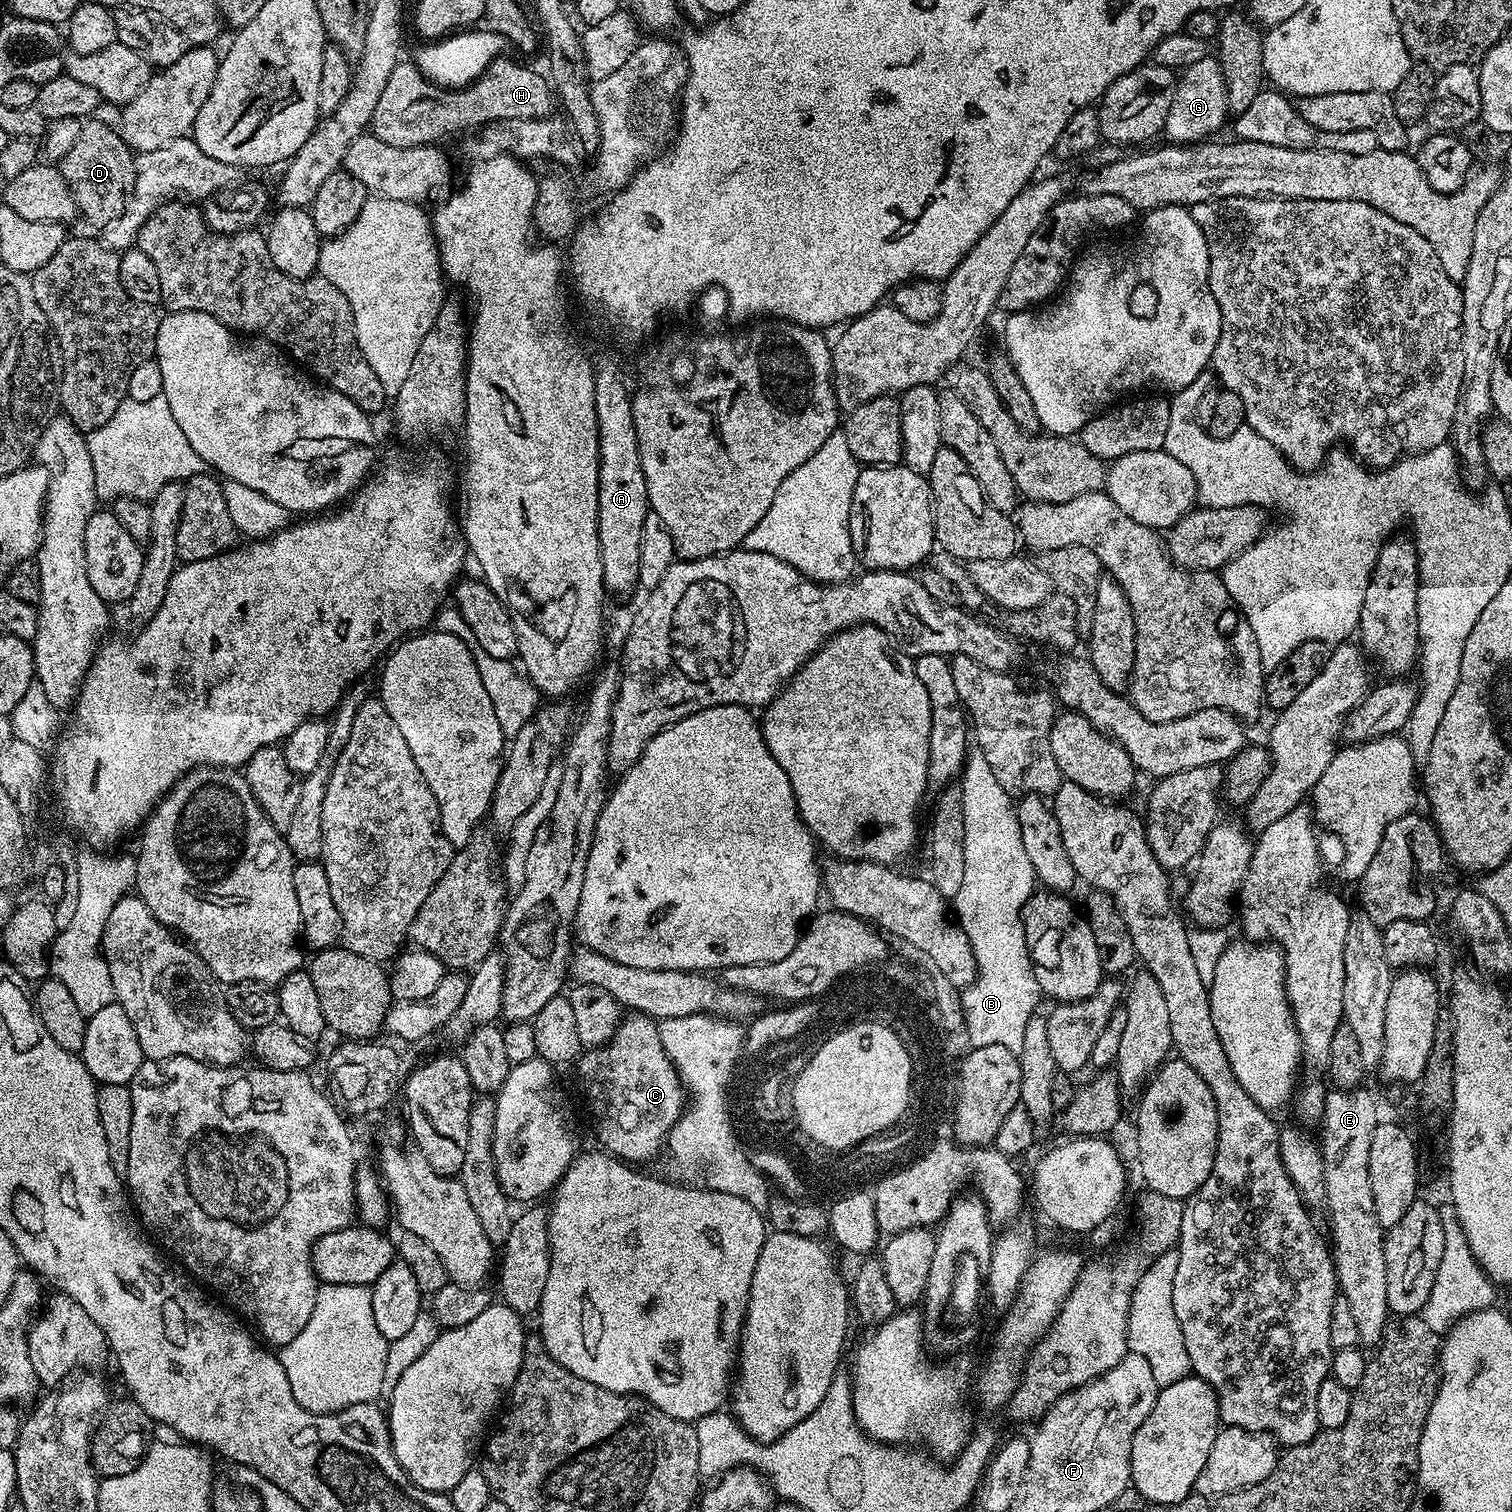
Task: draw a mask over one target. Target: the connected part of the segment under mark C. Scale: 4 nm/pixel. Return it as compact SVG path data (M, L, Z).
M643 1012L625 1015L607 1044L587 1049L575 1068L603 1151L625 1162L652 1160L665 1151L668 1131L684 1115L686 1089L662 1046L657 1021Z

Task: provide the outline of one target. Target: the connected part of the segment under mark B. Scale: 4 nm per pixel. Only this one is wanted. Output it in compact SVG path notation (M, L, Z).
M975 742L968 745L968 756L964 759L964 771L958 777L958 787L962 790L962 818L966 830L966 842L964 843L966 846L966 871L962 874L962 886L958 889L954 901L954 916L962 926L966 938L970 938L970 946L974 950L974 958L976 959L976 980L969 988L963 989L961 995L961 1006L964 1013L963 1030L968 1033L968 1043L973 1048L978 1046L1006 1046L1006 1050L1018 1054L1022 1050L1022 1037L1024 1037L1026 1031L1026 1022L1030 1022L1030 1018L1037 1011L1036 1003L1042 1000L1042 993L1032 969L1032 959L1028 953L1028 943L1024 937L1024 918L1022 915L1026 902L1032 897L1038 881L1034 874L1034 866L1030 866L1030 858L1026 855L1026 850L1022 846L1022 832L1018 826L1013 797L999 784L990 762L986 762L986 754L982 754L982 750Z

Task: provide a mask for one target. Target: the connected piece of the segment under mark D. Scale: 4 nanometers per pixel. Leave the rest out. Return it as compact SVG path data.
M96 119L81 123L78 142L74 142L70 154L60 160L58 167L70 186L79 215L103 230L128 208L136 185L136 156L113 125L111 128Z

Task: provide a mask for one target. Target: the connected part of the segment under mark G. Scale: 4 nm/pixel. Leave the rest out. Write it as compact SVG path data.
M1209 54L1202 62L1194 62L1194 66L1183 69L1179 73L1170 102L1170 114L1166 114L1163 135L1169 136L1173 145L1189 146L1197 142L1207 141L1224 124L1224 118L1230 114L1224 71L1220 68L1220 60Z

